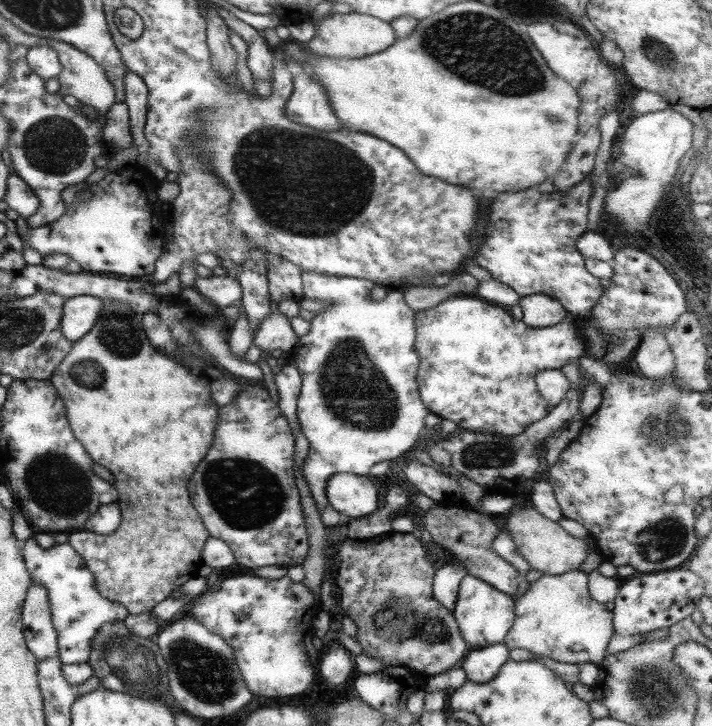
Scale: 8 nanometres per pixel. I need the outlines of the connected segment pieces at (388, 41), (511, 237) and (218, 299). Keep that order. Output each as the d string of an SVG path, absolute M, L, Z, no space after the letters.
M331 14L319 20L315 27L315 36L305 44L309 53L329 58L363 58L376 53L381 53L396 42L393 28L388 22L373 18L367 14Z
M589 175L587 180L577 182L575 188L567 192L551 192L551 194L535 194L533 188L521 190L517 194L501 194L497 200L491 201L491 206L485 206L489 226L485 228L485 238L477 254L471 256L471 261L489 272L490 278L507 284L520 297L530 294L543 294L555 299L569 318L579 321L589 315L591 308L598 302L603 294L599 279L591 276L584 267L584 260L577 248L575 241L585 232L587 226L587 210L592 192L592 181Z
M225 273L223 276L195 277L193 288L216 309L237 305L241 300L241 284Z

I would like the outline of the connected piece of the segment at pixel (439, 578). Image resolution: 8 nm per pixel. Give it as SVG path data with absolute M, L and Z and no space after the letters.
M454 559L449 563L443 564L434 572L432 580L433 598L449 612L453 610L459 583L465 575L467 575L467 570Z

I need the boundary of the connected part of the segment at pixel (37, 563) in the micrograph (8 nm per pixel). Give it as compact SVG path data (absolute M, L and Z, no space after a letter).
M30 536L20 543L20 551L31 583L37 583L47 589L49 613L56 632L62 664L86 663L91 651L92 637L97 630L103 626L103 623L122 621L128 615L127 609L119 603L103 598L97 592L91 572L67 541L43 549Z

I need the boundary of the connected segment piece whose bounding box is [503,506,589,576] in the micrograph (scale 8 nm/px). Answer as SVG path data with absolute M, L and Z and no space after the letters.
M522 506L511 511L503 526L503 531L511 536L515 543L515 549L529 563L529 568L539 570L543 575L555 576L563 574L563 572L577 570L589 552L585 541L570 536L558 526L557 522L541 516L531 506Z

